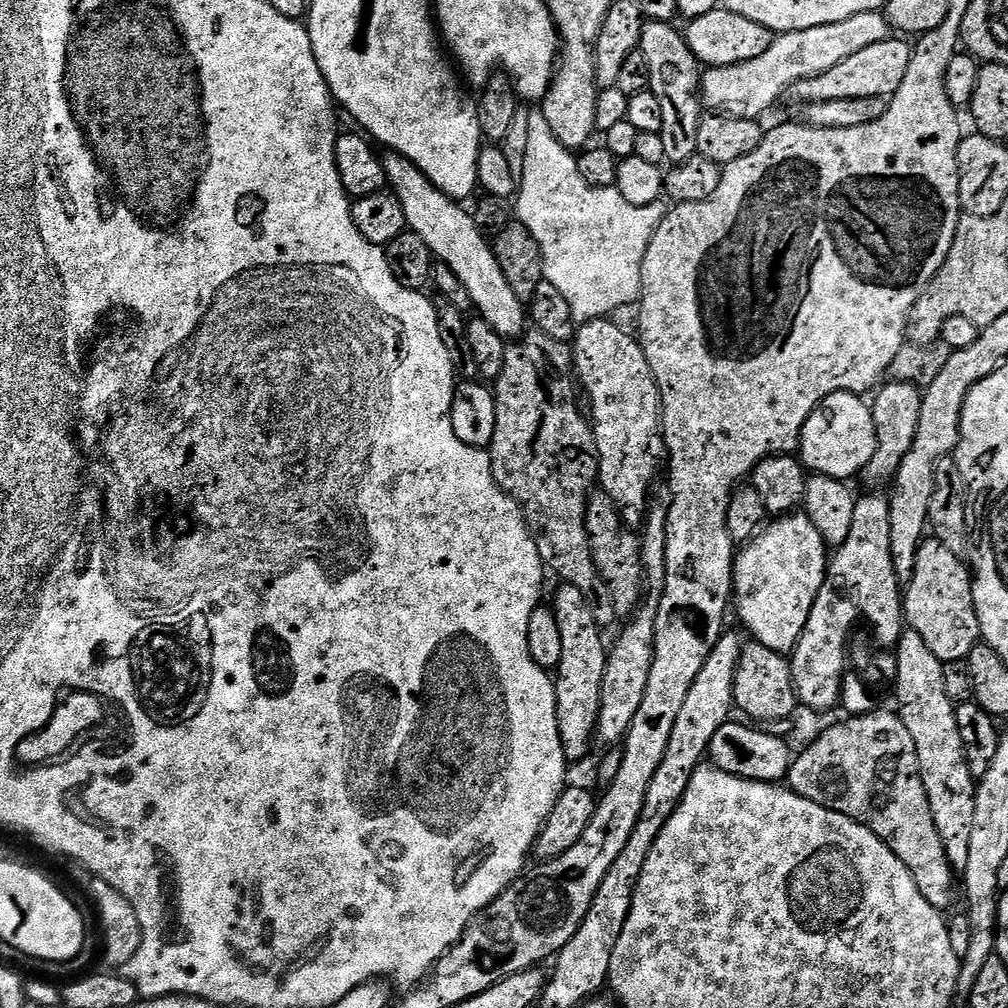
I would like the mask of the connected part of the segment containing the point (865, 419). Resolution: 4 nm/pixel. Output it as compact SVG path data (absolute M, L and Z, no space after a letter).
M835 392L806 418L800 431L798 459L809 473L848 482L851 476L863 473L875 449L876 427L869 401L855 392Z

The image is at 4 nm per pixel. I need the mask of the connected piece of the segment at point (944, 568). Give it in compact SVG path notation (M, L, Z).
M935 538L920 543L914 574L902 592L904 619L907 627L913 628L945 664L967 660L970 650L982 640L972 593L973 579L969 565L950 546Z

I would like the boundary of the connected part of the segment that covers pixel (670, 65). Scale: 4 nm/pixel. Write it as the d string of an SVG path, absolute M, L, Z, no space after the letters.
M648 20L642 30L639 48L646 54L650 69L648 91L658 98L662 106L662 130L660 137L666 146L666 161L669 165L681 164L697 155L698 122L702 115L700 77L702 65L690 50L687 35L676 29L675 23L666 20Z

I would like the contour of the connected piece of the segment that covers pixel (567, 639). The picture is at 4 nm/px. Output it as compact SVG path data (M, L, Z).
M561 583L554 607L562 630L562 662L554 676L556 713L560 719L562 750L567 759L580 760L594 745L594 729L600 713L600 679L606 674L608 648L600 641L602 629L592 616L592 607L578 586Z

